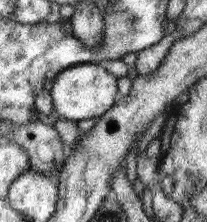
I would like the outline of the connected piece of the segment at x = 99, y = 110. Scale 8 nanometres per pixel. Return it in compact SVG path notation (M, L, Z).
M82 63L63 70L54 78L54 86L49 91L54 111L64 119L71 121L100 118L106 114L120 98L116 76L112 75L103 64Z

